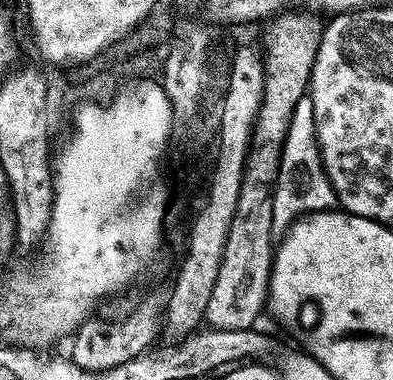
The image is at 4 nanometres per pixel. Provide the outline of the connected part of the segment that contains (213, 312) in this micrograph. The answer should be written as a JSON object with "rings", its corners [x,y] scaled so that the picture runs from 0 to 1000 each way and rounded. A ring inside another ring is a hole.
{"rings":[[[583,616],[565,663],[562,708],[542,747],[539,776],[519,845],[529,861],[557,871],[618,868],[646,861],[664,816],[677,808],[687,776],[690,700],[697,689],[700,626],[669,626],[669,616]]]}

